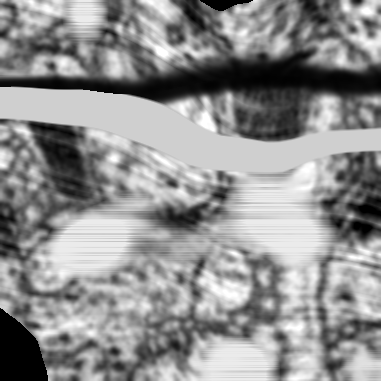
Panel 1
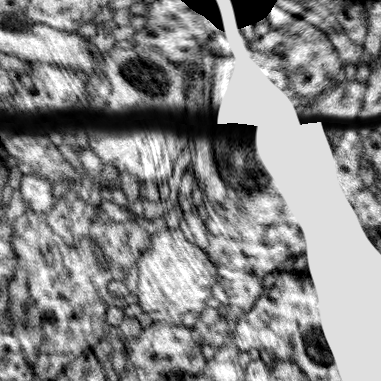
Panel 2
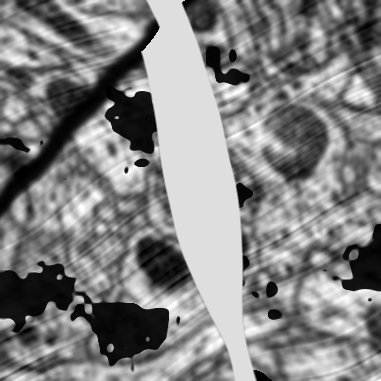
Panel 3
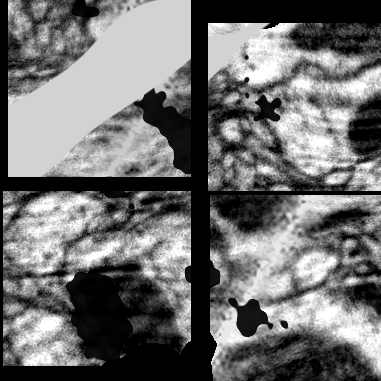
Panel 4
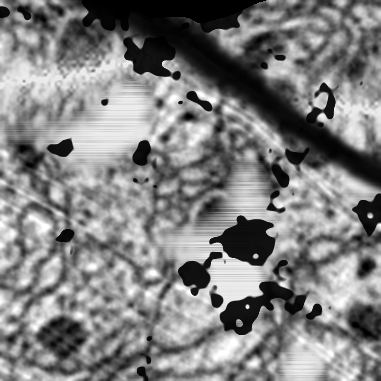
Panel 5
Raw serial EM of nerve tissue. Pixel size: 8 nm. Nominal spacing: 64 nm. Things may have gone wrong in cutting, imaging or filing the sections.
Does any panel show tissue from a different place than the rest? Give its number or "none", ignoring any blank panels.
4

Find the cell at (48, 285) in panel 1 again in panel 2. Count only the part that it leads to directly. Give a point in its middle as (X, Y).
(38, 195)

